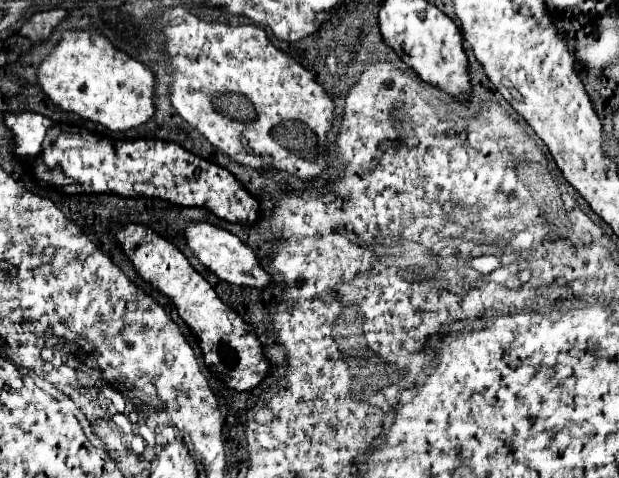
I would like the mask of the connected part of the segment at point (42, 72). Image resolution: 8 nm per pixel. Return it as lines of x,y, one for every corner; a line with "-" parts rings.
66,31
62,41
38,65
38,83
52,103
110,131
144,125
156,113
154,73
94,31

